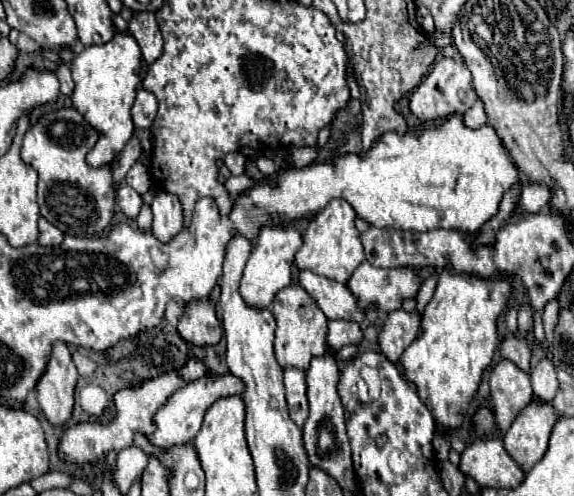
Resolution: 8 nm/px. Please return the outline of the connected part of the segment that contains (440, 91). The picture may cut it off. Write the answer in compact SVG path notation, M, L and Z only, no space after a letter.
M443 57L441 61L435 61L431 65L429 75L425 75L421 85L417 85L417 89L409 95L409 111L421 123L433 123L451 115L463 115L467 109L473 107L475 101L477 101L477 95L471 85L471 73L465 67L465 63L459 59Z

